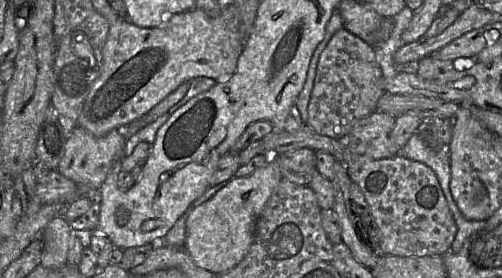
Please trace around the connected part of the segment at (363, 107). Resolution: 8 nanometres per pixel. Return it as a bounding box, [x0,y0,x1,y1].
[305,28,385,140]

